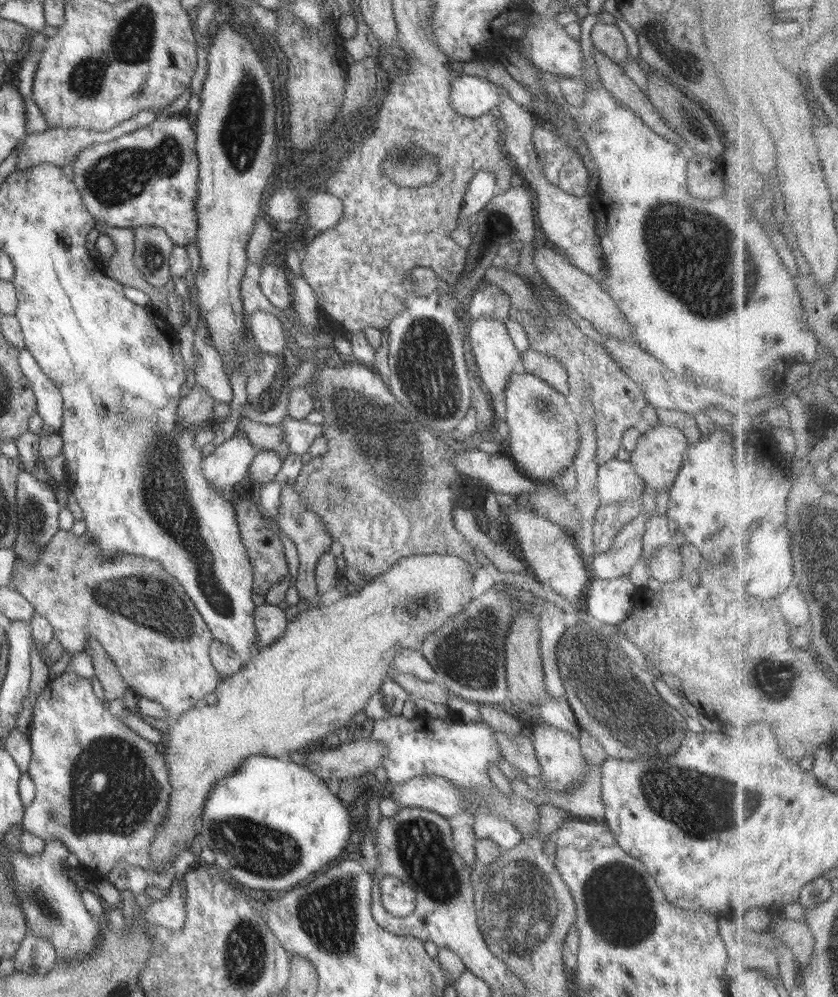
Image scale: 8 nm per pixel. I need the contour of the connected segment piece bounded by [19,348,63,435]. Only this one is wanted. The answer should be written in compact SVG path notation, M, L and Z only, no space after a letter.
M25 348L19 351L19 365L35 394L37 413L42 417L46 426L49 426L50 434L60 434L63 417L63 398L59 388L42 370L34 356Z

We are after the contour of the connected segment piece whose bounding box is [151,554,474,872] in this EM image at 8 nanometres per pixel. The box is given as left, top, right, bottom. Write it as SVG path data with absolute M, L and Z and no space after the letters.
M429 554L414 555L400 559L396 564L392 565L392 568L386 574L382 574L378 578L371 578L360 587L353 588L347 592L346 596L340 598L338 601L328 604L328 606L322 603L304 611L299 611L288 623L286 630L277 642L273 642L266 648L260 648L246 666L243 666L232 676L222 678L213 694L206 695L203 700L196 703L196 706L191 711L185 712L178 719L171 719L169 721L169 729L164 732L164 747L166 745L164 758L166 759L169 770L171 791L165 823L151 844L151 861L153 862L155 872L162 872L162 870L170 867L182 850L190 850L191 842L197 834L195 829L196 819L201 815L205 800L212 787L221 778L235 773L249 756L264 754L269 757L276 757L277 759L286 759L288 752L307 748L312 742L322 740L322 738L326 738L332 732L336 732L336 730L353 725L357 717L363 715L371 696L374 696L380 690L382 684L389 679L389 675L393 672L393 660L396 653L401 648L419 650L421 644L427 639L429 634L442 628L447 622L450 622L451 618L462 612L465 606L474 598L472 595L473 583L474 575L470 572L470 565L455 556Z

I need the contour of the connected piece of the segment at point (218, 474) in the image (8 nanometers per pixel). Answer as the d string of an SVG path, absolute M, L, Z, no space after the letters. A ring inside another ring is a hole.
M238 431L230 440L216 442L214 450L202 460L202 475L218 493L225 493L226 500L231 501L232 487L248 478L256 454L246 434Z

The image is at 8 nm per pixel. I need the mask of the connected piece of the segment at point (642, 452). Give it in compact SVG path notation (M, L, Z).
M656 424L654 427L644 426L642 435L640 435L640 438L636 441L636 450L631 453L629 462L635 467L635 472L638 476L640 476L640 478L642 478L642 481L644 481L648 486L648 489L655 495L658 492L669 490L669 488L673 485L678 472L684 464L687 446L688 443L686 436L684 436L682 431L678 430L678 428L664 426L662 424Z

